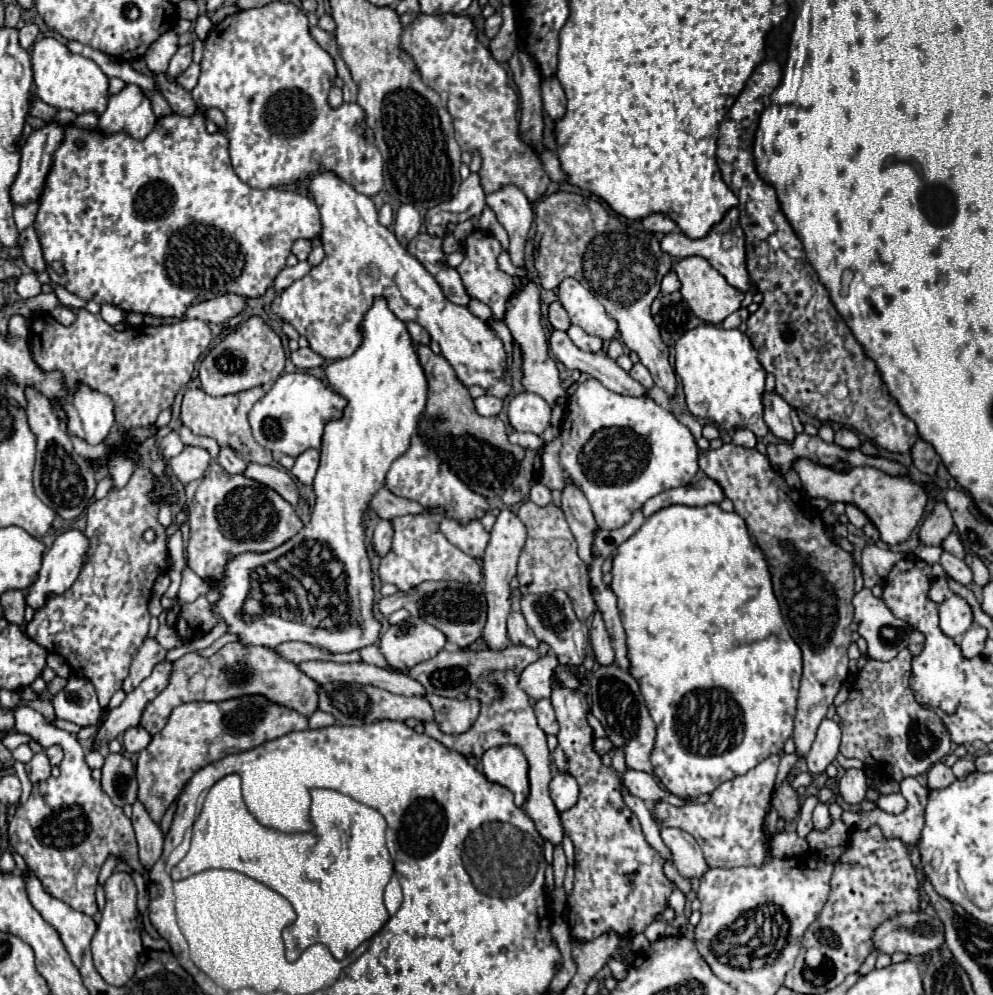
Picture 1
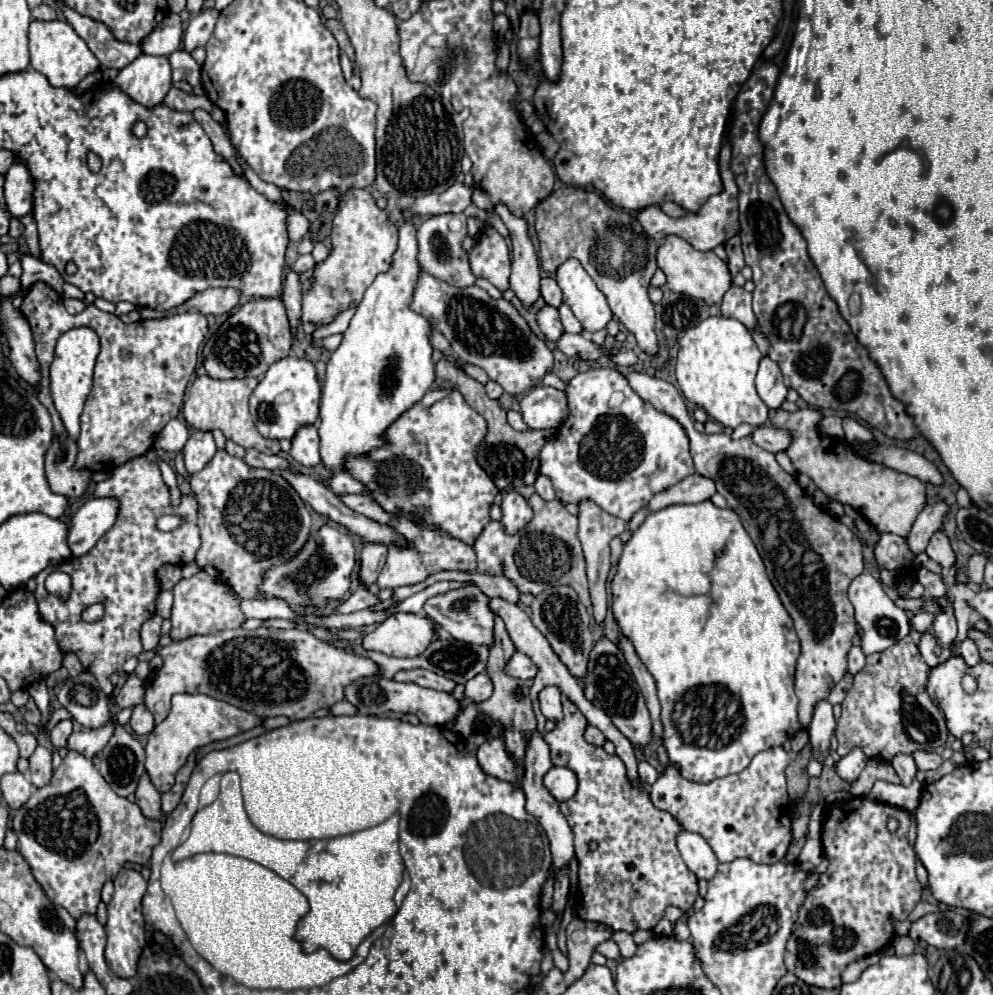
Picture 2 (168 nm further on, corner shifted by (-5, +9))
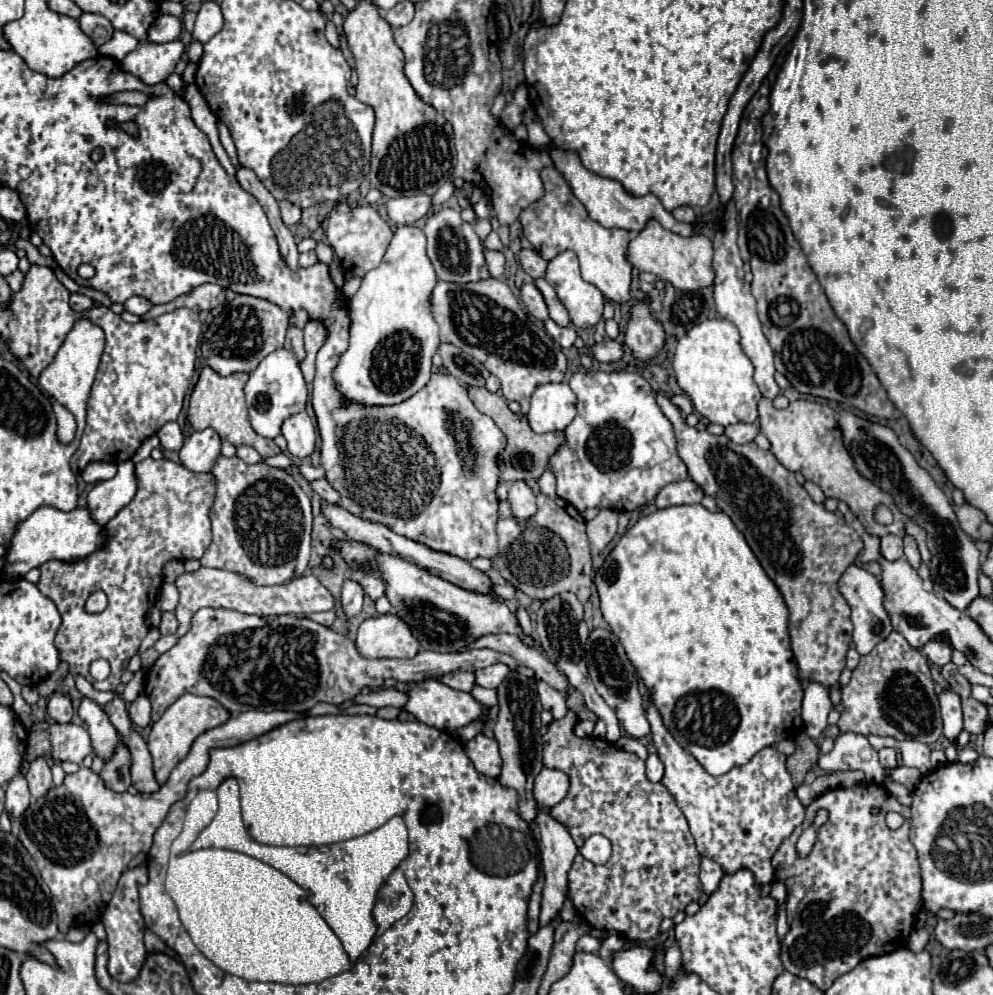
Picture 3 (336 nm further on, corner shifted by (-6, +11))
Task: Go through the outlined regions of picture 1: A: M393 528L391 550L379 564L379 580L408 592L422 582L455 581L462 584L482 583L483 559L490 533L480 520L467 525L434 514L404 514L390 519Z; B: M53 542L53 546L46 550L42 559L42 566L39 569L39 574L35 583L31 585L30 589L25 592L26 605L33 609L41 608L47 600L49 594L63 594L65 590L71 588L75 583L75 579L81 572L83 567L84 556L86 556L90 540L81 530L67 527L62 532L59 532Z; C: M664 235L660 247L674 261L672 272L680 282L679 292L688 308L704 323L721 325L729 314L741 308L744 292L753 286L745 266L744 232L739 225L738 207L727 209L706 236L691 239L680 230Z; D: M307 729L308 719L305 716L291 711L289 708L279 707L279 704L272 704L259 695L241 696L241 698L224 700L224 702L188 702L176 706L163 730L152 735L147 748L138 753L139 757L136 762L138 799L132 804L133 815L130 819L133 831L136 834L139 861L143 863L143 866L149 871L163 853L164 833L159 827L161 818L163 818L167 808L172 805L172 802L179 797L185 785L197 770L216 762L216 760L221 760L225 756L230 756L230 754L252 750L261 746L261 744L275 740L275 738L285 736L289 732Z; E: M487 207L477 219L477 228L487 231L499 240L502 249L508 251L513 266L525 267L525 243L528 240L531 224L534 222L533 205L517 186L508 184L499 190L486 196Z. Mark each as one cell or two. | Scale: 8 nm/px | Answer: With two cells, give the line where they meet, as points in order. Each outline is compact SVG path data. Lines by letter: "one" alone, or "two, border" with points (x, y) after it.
A: two, border (441, 516), (438, 523), (440, 531), (463, 551), (480, 560)
B: one
C: two, border (674, 261), (686, 255), (700, 255), (743, 293)
D: two, border (138, 798), (138, 801), (146, 809), (147, 813), (158, 823)
E: two, border (487, 207), (506, 232), (508, 250)

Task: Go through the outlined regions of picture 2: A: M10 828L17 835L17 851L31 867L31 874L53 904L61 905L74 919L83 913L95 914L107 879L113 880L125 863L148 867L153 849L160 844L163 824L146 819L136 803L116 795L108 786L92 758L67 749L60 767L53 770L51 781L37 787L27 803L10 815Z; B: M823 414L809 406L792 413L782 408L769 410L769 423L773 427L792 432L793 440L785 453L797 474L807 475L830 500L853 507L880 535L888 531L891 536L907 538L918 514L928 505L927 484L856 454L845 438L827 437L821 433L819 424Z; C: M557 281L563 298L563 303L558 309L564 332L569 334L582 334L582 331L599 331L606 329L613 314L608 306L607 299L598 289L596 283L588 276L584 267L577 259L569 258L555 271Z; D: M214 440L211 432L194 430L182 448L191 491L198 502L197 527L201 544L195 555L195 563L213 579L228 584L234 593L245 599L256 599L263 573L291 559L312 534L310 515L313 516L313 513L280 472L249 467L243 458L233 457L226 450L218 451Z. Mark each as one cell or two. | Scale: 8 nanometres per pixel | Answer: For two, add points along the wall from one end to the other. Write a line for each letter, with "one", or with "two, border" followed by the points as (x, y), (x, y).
A: one
B: one
C: two, border (563, 302), (573, 315), (585, 329)
D: two, border (217, 450), (200, 470), (190, 476)

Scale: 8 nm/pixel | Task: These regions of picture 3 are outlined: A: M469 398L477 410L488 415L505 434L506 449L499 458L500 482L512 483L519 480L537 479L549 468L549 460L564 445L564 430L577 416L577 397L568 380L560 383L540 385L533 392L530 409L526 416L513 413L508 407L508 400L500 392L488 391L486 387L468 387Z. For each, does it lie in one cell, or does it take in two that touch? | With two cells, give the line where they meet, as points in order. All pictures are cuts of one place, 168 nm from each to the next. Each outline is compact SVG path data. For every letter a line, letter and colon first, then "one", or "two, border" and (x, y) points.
A: two, border (525, 417), (525, 421), (535, 432), (544, 433), (555, 430), (563, 432)

